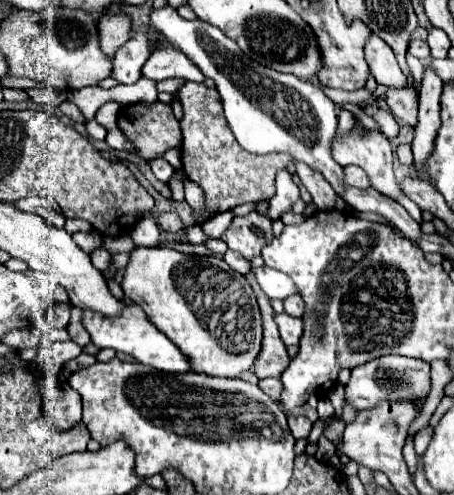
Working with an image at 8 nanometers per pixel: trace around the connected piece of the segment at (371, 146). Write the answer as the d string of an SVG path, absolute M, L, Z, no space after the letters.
M352 129L348 135L334 139L334 143L332 143L332 157L334 157L334 161L336 161L338 165L342 165L342 167L346 167L346 165L358 165L358 167L362 167L362 169L366 171L368 179L370 179L370 187L372 187L372 189L376 189L378 193L382 193L382 195L394 199L396 203L400 203L400 205L410 213L410 217L412 217L414 221L422 223L422 217L420 217L422 211L418 209L418 205L414 205L414 201L410 201L410 199L400 191L400 187L398 187L398 183L396 183L396 179L394 179L394 173L392 173L392 147L390 147L390 141L388 141L382 133L368 131L368 135L362 137L362 135L358 135L356 129Z

